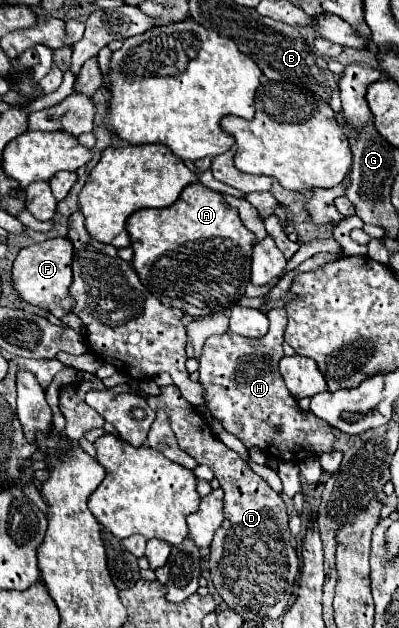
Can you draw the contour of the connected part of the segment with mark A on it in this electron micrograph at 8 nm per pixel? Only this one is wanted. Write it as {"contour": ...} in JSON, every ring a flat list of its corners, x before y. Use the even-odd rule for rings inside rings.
{"contour":[[201,183,183,189,181,197,165,209,141,209,127,221,127,233,133,249,133,269,149,293,153,293,163,305,181,309,193,317,205,317,217,311,231,309,249,285,251,275,251,249,255,235,245,229,237,209,231,209,217,191,207,189]]}

